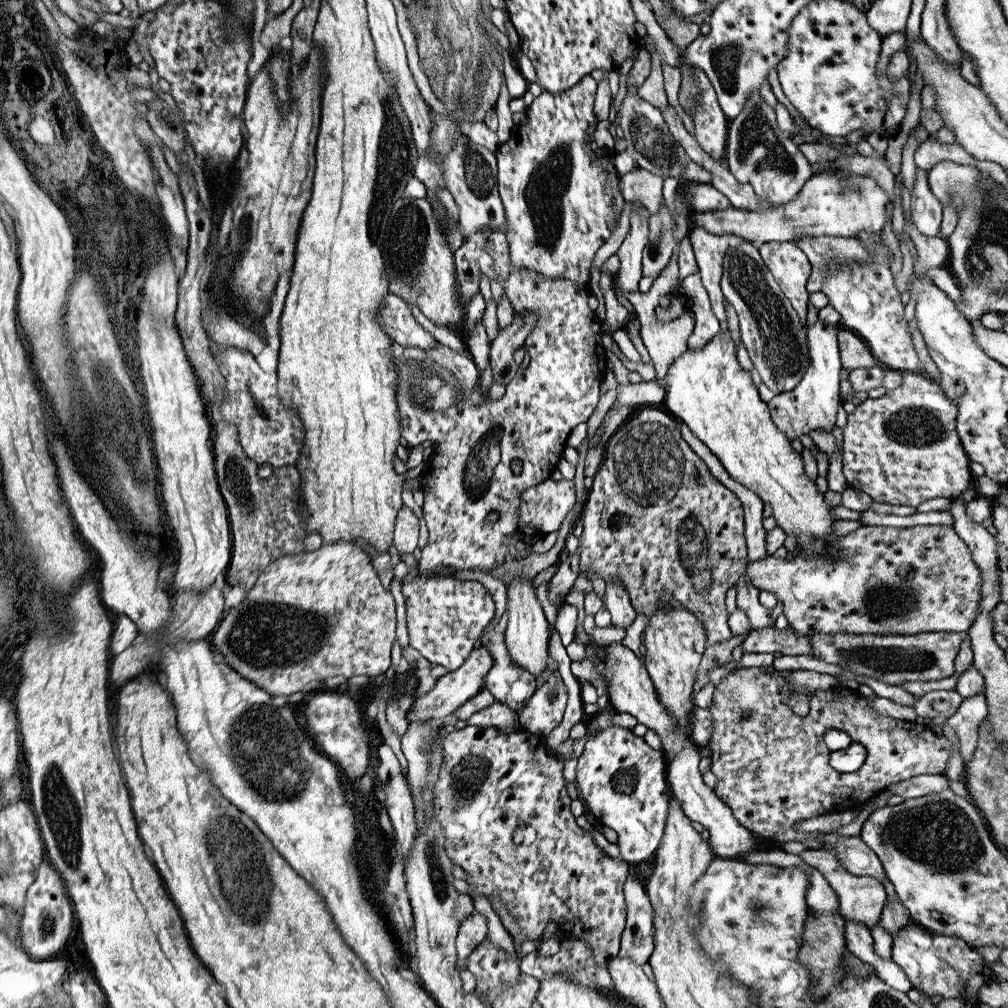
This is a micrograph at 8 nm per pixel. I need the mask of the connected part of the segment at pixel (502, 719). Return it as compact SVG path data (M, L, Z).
M495 702L495 704L471 714L467 718L467 724L469 726L495 726L503 734L509 734L509 732L519 730L519 714L517 712L519 710L509 708L507 704Z

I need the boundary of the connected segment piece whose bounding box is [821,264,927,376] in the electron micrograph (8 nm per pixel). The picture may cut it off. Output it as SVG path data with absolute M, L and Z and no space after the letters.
M851 264L841 266L837 272L827 278L821 290L829 306L833 306L841 314L843 330L855 332L861 340L869 344L873 356L887 366L891 372L911 372L917 376L927 376L925 366L919 362L915 346L911 342L909 322L905 320L905 306L901 302L899 290L895 288L893 274L887 266L881 264Z

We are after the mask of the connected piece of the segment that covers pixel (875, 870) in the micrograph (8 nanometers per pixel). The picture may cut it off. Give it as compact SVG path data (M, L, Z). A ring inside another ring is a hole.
M859 836L839 840L835 846L835 852L839 854L839 862L845 866L847 872L855 876L871 876L883 884L883 880L889 880L881 860L875 852L871 852L865 842L861 842Z

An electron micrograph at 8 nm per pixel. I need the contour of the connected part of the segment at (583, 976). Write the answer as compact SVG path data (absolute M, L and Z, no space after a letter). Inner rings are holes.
M563 938L561 950L553 956L539 956L537 964L547 976L559 974L559 972L573 972L575 980L579 984L599 986L605 990L605 994L611 994L613 980L609 974L609 968L595 962L593 950L583 940Z

